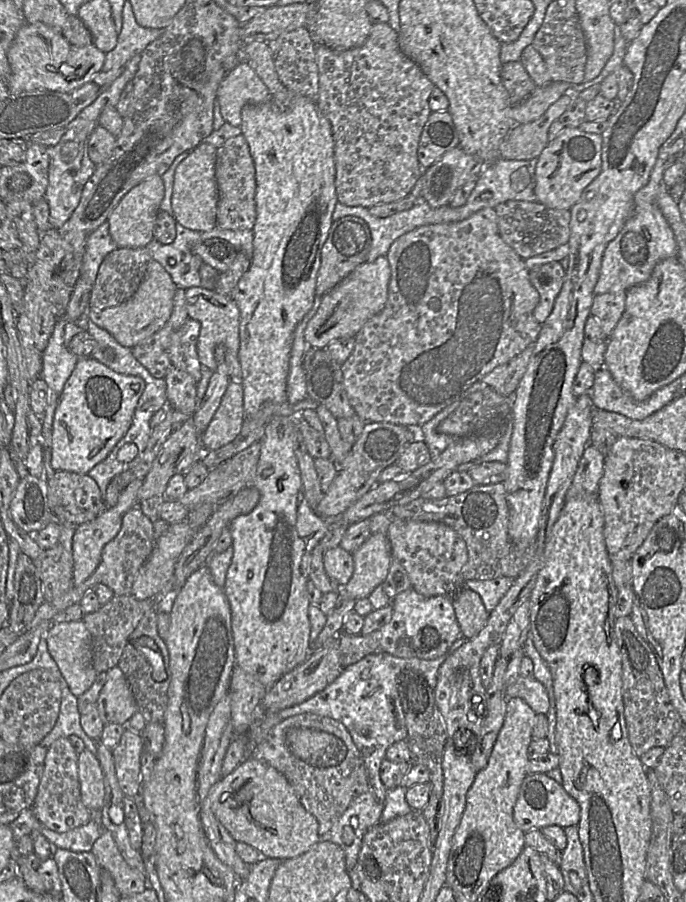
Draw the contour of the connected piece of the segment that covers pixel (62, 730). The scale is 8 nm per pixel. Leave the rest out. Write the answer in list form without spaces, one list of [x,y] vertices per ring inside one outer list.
[[[63,687],[58,719],[52,730],[41,740],[39,745],[49,747],[54,741],[62,737],[75,735],[85,743],[88,750],[95,752],[92,742],[80,724],[78,697],[71,693],[68,687]]]

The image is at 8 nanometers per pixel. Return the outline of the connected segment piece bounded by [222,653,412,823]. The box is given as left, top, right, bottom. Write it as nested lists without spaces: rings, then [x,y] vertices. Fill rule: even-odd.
[[[373,653],[365,656],[355,664],[345,667],[341,674],[330,683],[323,691],[315,694],[302,703],[285,708],[279,712],[270,712],[264,716],[259,722],[256,720],[252,724],[252,729],[248,733],[239,733],[231,742],[223,763],[223,774],[230,774],[238,765],[248,759],[248,751],[255,751],[256,747],[264,740],[269,731],[282,720],[303,713],[313,713],[320,716],[329,717],[341,722],[350,732],[353,741],[359,750],[368,774],[369,792],[374,792],[372,798],[377,799],[380,803],[384,802],[384,810],[378,823],[386,823],[392,819],[403,816],[412,811],[406,801],[405,795],[407,788],[398,786],[388,791],[380,779],[380,767],[385,758],[387,749],[395,742],[406,739],[407,728],[405,716],[402,709],[401,699],[398,691],[398,679],[401,669],[407,664],[404,660],[397,657],[384,657],[384,653]],[[367,670],[370,678],[368,680],[361,679],[361,673]]]

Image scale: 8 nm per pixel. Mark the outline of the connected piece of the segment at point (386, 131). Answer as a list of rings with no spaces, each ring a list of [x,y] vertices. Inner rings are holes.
[[[372,23],[367,40],[359,47],[338,50],[316,45],[316,63],[319,88],[315,102],[332,128],[338,203],[370,208],[406,197],[423,172],[417,149],[423,127],[432,113],[429,97],[434,84],[414,61],[401,52],[398,31],[388,23]]]

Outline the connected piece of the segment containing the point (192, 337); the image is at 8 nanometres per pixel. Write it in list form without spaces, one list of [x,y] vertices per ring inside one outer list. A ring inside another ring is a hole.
[[[188,319],[179,330],[179,341],[172,341],[168,348],[172,365],[190,374],[196,382],[202,378],[203,367],[197,353],[200,326],[197,320]]]

